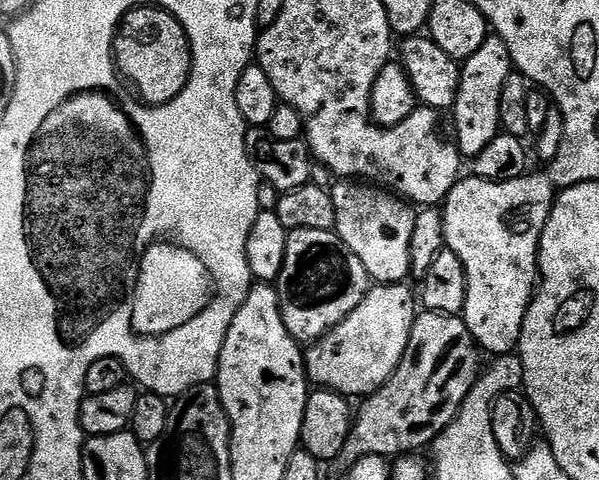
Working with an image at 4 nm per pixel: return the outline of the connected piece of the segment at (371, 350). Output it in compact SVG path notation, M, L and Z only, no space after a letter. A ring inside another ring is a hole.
M403 283L394 285L372 284L363 302L352 311L337 327L333 327L320 341L310 342L305 349L308 378L316 386L341 393L348 399L366 399L384 385L397 371L401 359L405 355L405 347L409 343L409 335L417 320L417 297Z

